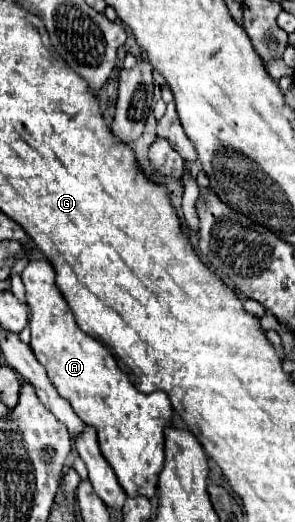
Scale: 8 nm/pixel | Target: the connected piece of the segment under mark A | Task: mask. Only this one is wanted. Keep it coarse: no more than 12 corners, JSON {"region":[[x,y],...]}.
{"region":[[55,270],[21,274],[31,348],[127,496],[153,498],[169,398],[79,330]]}

